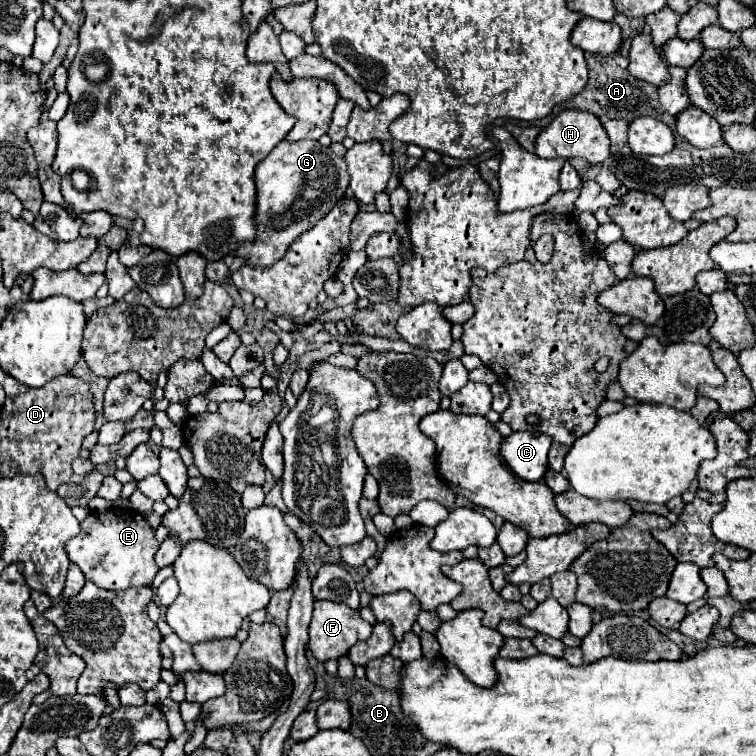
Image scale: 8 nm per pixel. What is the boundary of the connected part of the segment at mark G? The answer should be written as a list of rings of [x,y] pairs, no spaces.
[[[282,140],[258,166],[256,166],[256,224],[258,236],[254,244],[240,244],[236,256],[248,260],[248,266],[272,266],[288,250],[288,244],[302,232],[322,220],[336,200],[348,188],[348,172],[344,158],[332,154],[318,140]]]

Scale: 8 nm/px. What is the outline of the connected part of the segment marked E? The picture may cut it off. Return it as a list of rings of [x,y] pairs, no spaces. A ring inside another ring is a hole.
[[[112,508],[106,512],[90,512],[86,520],[80,522],[82,530],[78,536],[66,542],[66,552],[72,564],[76,564],[86,580],[94,582],[104,590],[126,590],[132,586],[150,586],[158,568],[154,554],[158,552],[158,542],[154,530],[146,518],[134,510]]]

